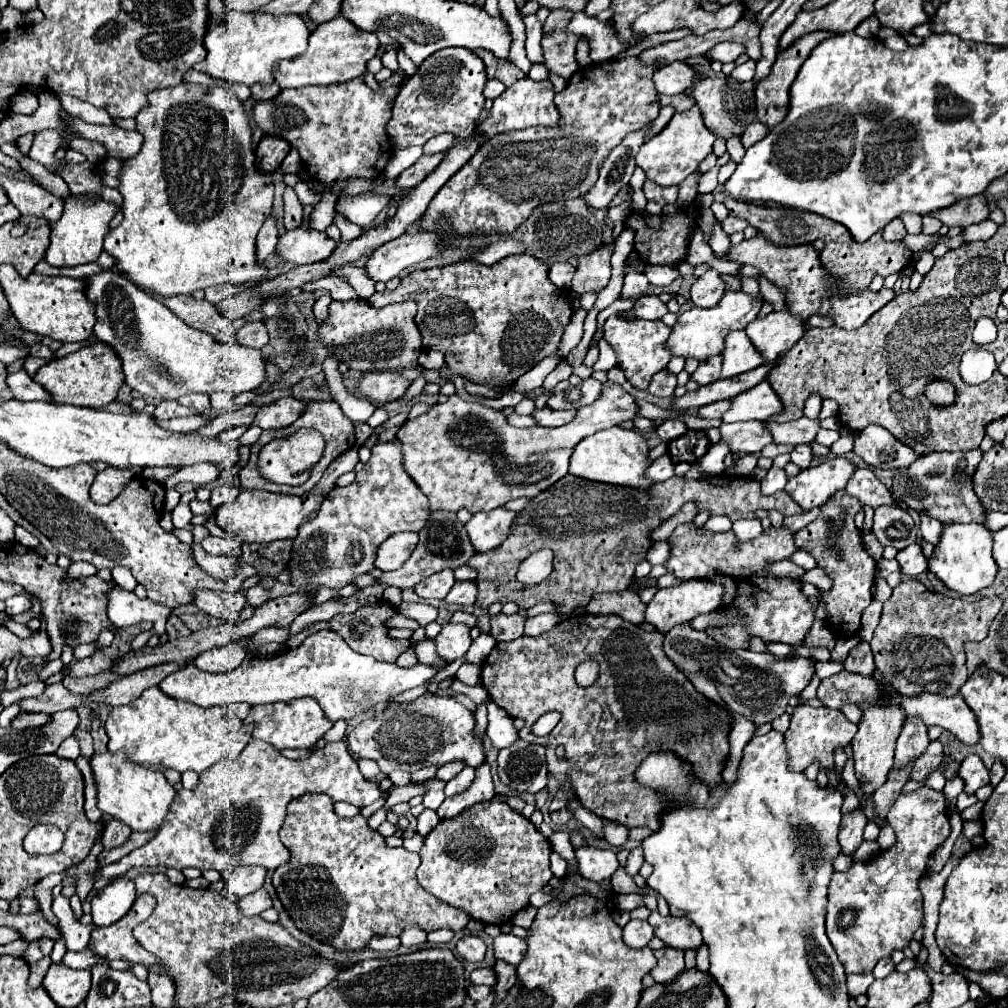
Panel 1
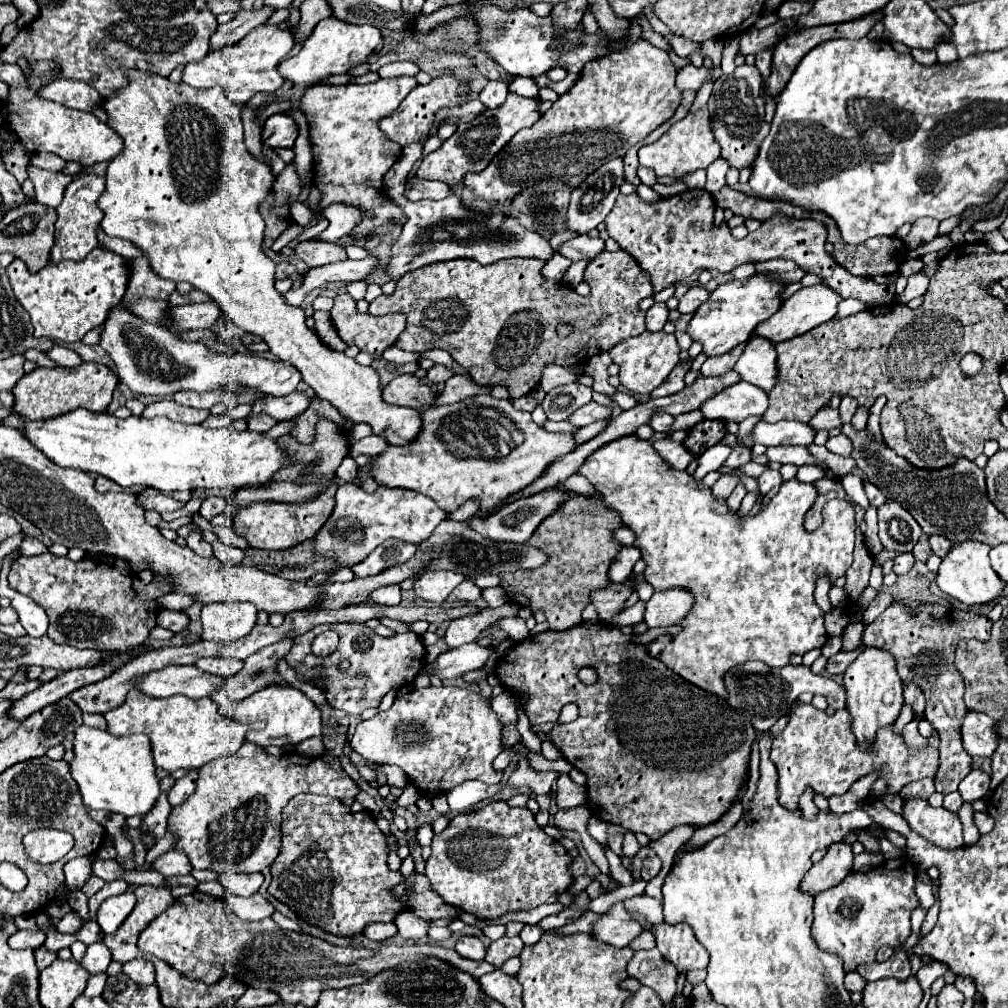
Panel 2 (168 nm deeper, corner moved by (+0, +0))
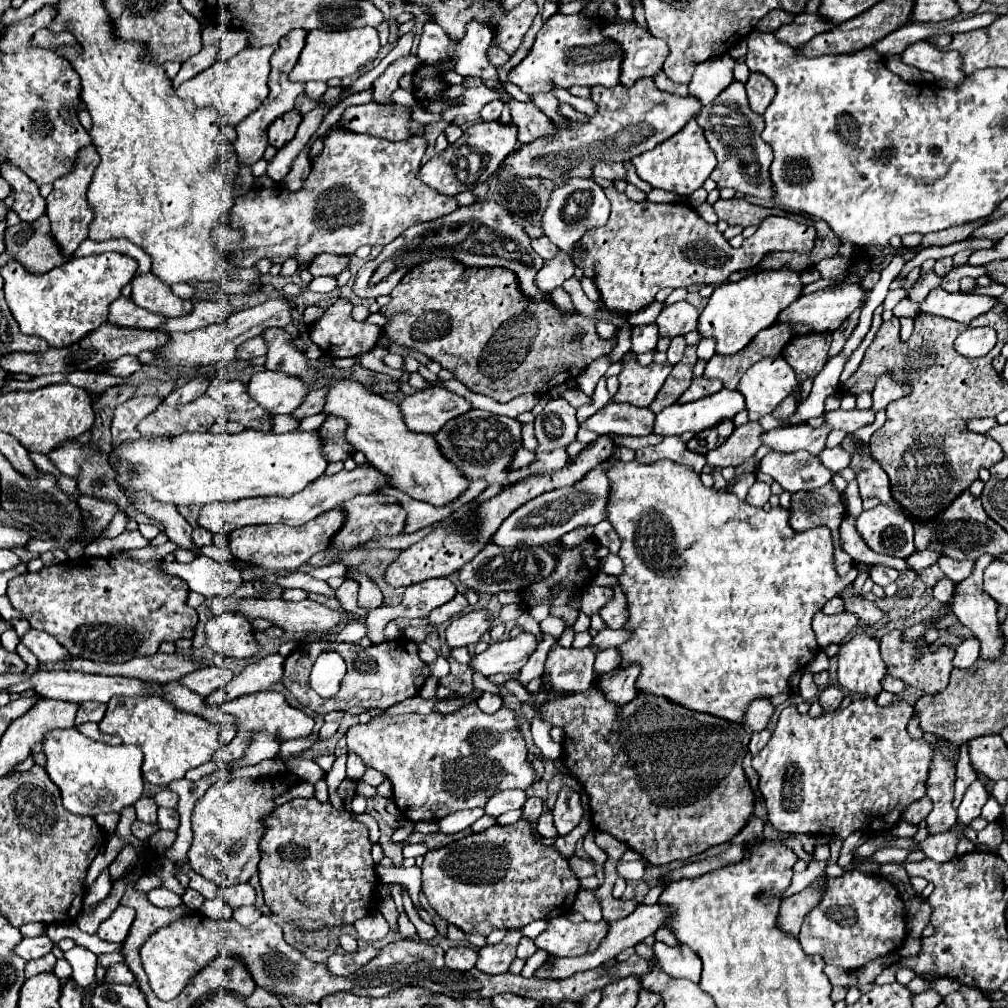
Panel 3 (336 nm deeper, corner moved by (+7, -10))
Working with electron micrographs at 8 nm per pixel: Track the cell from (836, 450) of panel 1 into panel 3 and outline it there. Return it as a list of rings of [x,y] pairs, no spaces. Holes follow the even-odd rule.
[[[840,447],[824,449],[824,451],[818,455],[818,459],[820,459],[832,473],[836,473],[836,471],[840,471],[840,469],[844,469],[844,467],[848,465],[848,455],[846,455]]]

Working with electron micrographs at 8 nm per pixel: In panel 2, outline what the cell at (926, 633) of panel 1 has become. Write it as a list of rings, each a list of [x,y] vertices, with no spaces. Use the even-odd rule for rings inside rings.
[[[895,601],[885,613],[881,613],[873,623],[865,627],[863,633],[863,645],[867,647],[879,647],[893,653],[897,661],[897,673],[903,681],[913,681],[925,691],[927,707],[925,707],[925,719],[935,727],[939,733],[939,771],[935,775],[935,787],[939,793],[947,795],[957,791],[957,785],[971,773],[973,759],[963,749],[961,743],[961,725],[963,717],[967,715],[967,707],[963,703],[963,679],[959,671],[953,665],[955,649],[961,639],[979,639],[987,641],[991,635],[991,623],[987,617],[969,613],[969,611],[957,611],[943,605],[919,605],[915,611],[919,615],[909,613],[911,607]]]

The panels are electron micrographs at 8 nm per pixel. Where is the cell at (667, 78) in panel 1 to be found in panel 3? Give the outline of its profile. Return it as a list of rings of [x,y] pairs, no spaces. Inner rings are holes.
[[[728,53],[698,63],[690,81],[690,95],[702,105],[712,103],[734,81],[734,65],[736,61]]]

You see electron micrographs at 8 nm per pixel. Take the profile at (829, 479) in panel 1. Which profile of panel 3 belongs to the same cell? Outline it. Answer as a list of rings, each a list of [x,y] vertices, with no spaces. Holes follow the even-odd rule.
[[[616,457],[608,459],[606,477],[610,481],[610,495],[606,503],[606,519],[612,523],[614,531],[618,533],[622,547],[620,547],[620,559],[624,561],[624,575],[620,575],[622,591],[626,593],[628,607],[630,607],[630,619],[626,623],[626,629],[636,631],[632,639],[622,643],[618,649],[622,653],[622,667],[630,663],[640,663],[642,673],[636,681],[638,691],[650,691],[656,695],[664,695],[676,703],[682,703],[688,709],[712,713],[716,717],[728,719],[728,721],[742,721],[744,707],[756,699],[756,697],[770,697],[774,705],[784,703],[792,691],[788,687],[788,677],[796,671],[802,671],[820,651],[816,643],[816,633],[812,631],[812,617],[818,609],[824,607],[826,601],[830,601],[838,591],[842,591],[850,581],[856,579],[856,571],[850,571],[846,577],[840,577],[834,569],[834,547],[832,533],[828,527],[814,527],[802,533],[792,531],[788,525],[790,511],[784,507],[772,507],[770,511],[756,509],[748,503],[742,503],[736,499],[734,493],[718,493],[716,489],[708,489],[702,485],[700,475],[694,473],[688,467],[680,467],[672,463],[670,459],[660,459],[654,463],[640,463],[640,461],[620,461]]]

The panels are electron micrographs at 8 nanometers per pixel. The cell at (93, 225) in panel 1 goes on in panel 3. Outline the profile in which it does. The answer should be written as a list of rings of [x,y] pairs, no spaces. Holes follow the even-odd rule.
[[[90,145],[82,151],[80,159],[76,159],[76,167],[72,171],[72,175],[60,177],[54,181],[54,189],[52,193],[46,197],[48,209],[46,215],[50,217],[50,229],[52,229],[52,237],[56,239],[60,251],[64,253],[64,257],[74,257],[74,251],[78,249],[78,245],[88,237],[88,223],[92,221],[92,211],[88,211],[88,203],[84,199],[88,185],[92,181],[94,170],[100,163],[100,156],[93,145]]]

